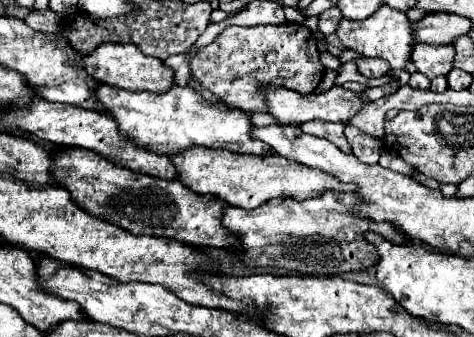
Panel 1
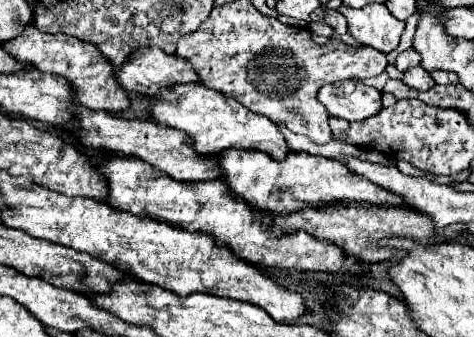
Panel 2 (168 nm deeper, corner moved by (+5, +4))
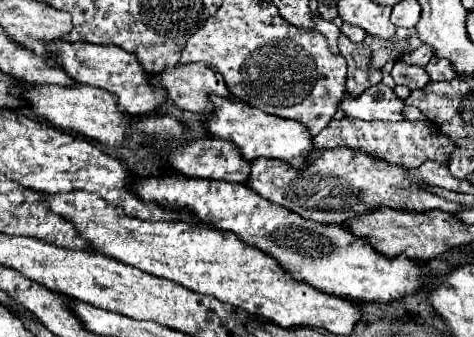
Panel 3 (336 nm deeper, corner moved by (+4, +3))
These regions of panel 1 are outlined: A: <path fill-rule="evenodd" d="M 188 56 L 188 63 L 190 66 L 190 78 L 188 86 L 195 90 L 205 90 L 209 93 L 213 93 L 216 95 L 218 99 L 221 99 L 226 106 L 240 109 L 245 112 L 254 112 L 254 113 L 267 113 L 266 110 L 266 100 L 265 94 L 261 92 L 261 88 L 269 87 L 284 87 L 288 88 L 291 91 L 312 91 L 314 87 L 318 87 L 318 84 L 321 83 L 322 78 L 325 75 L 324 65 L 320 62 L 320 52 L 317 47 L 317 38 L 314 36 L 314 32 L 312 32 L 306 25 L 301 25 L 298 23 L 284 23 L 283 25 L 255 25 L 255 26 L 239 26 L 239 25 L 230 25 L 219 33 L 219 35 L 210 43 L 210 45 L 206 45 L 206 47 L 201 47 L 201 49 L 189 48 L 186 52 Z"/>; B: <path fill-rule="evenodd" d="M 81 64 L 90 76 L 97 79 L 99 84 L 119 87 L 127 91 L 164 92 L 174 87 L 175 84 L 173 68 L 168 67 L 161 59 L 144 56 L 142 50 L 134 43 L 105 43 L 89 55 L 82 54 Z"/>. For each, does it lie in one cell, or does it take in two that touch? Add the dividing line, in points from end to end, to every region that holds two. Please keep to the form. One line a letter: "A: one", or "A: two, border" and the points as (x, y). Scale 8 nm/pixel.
A: one
B: one

